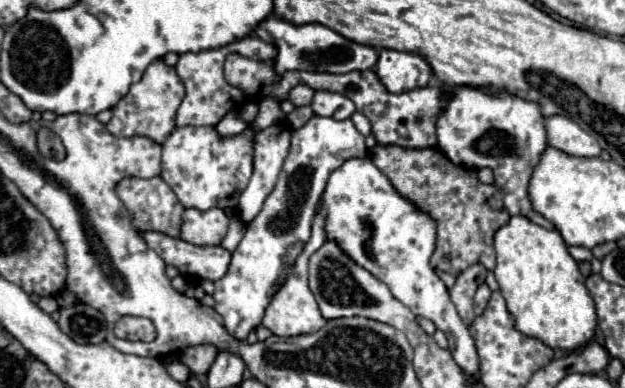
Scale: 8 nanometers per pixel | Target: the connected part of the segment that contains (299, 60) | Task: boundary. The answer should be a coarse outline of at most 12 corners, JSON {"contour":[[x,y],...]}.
{"contour":[[270,16],[256,36],[276,70],[346,74],[378,52],[322,24]]}

